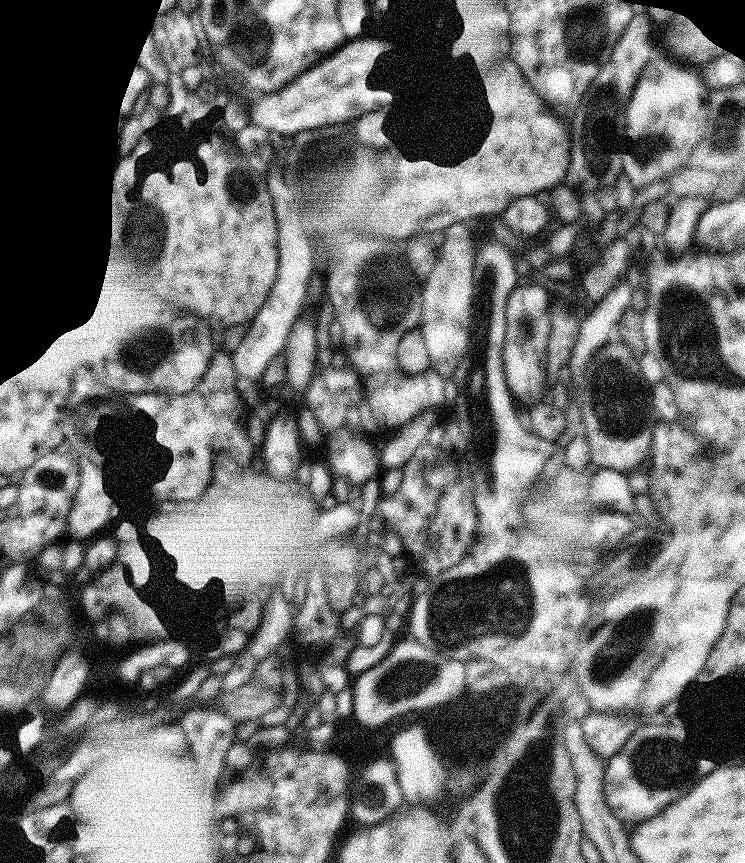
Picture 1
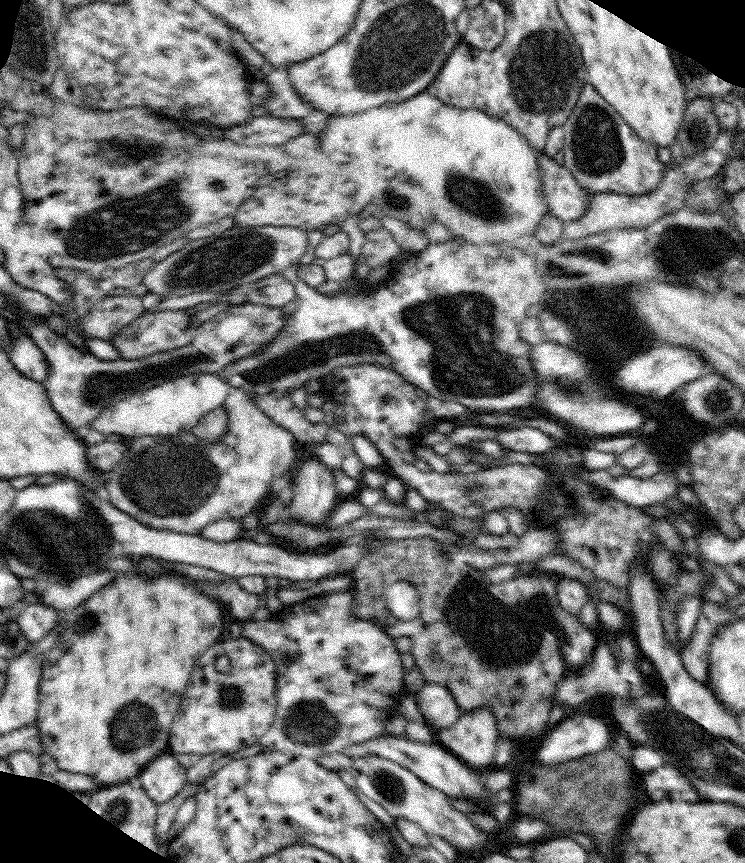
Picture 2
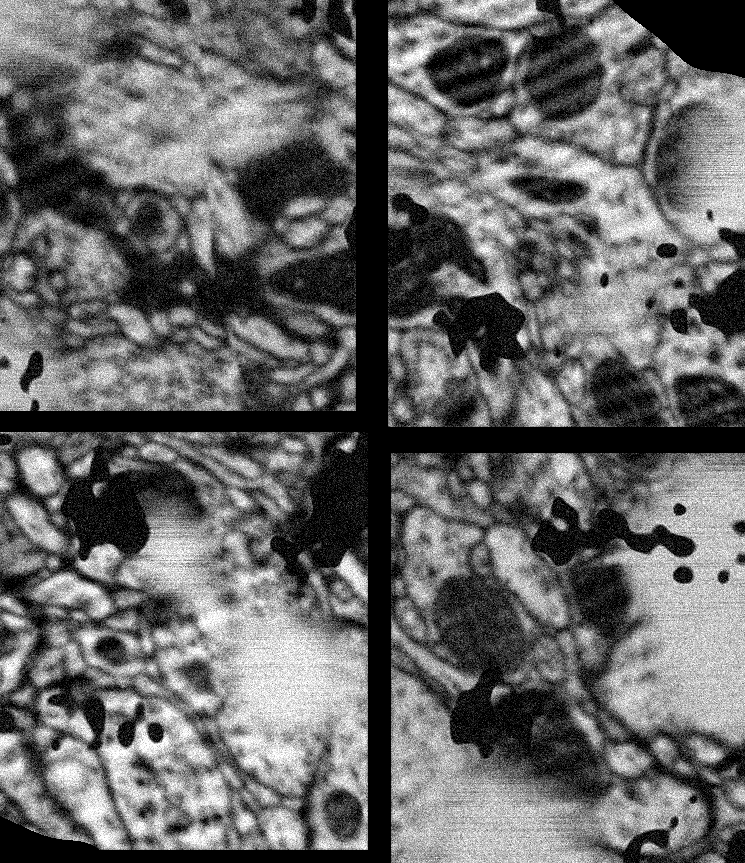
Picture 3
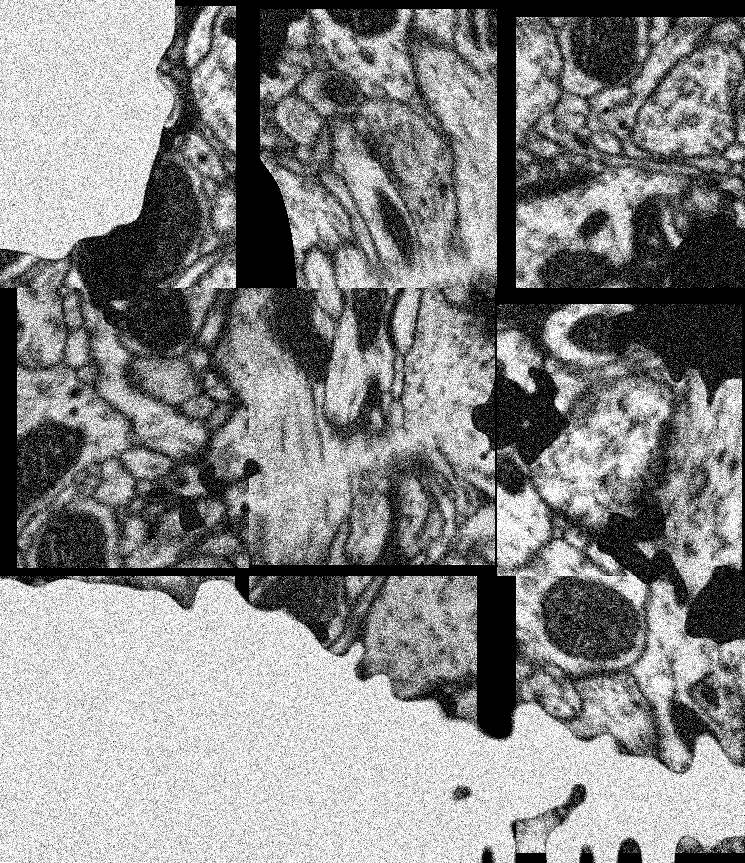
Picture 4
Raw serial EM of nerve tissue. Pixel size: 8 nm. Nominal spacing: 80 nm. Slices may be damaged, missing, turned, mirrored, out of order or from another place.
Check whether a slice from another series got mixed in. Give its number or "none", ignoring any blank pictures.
none

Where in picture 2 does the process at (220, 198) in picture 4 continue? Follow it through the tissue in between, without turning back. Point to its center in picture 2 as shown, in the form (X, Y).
(64, 598)

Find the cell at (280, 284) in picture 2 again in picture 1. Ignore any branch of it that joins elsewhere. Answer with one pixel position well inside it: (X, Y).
(547, 421)

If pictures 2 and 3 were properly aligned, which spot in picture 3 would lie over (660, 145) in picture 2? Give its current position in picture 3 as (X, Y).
(412, 16)

